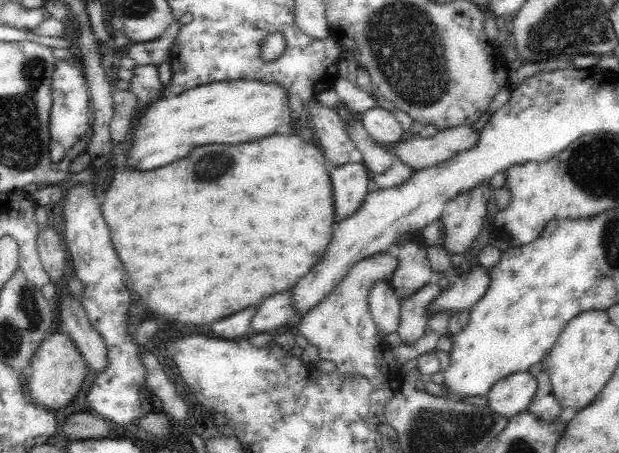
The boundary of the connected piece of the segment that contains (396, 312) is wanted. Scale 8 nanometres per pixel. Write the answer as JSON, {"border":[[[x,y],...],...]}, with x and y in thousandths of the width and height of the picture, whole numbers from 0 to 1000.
{"border":[[[612,618],[596,640],[596,689],[619,737],[632,737],[643,728],[646,713],[646,662],[638,651],[630,623]]]}

